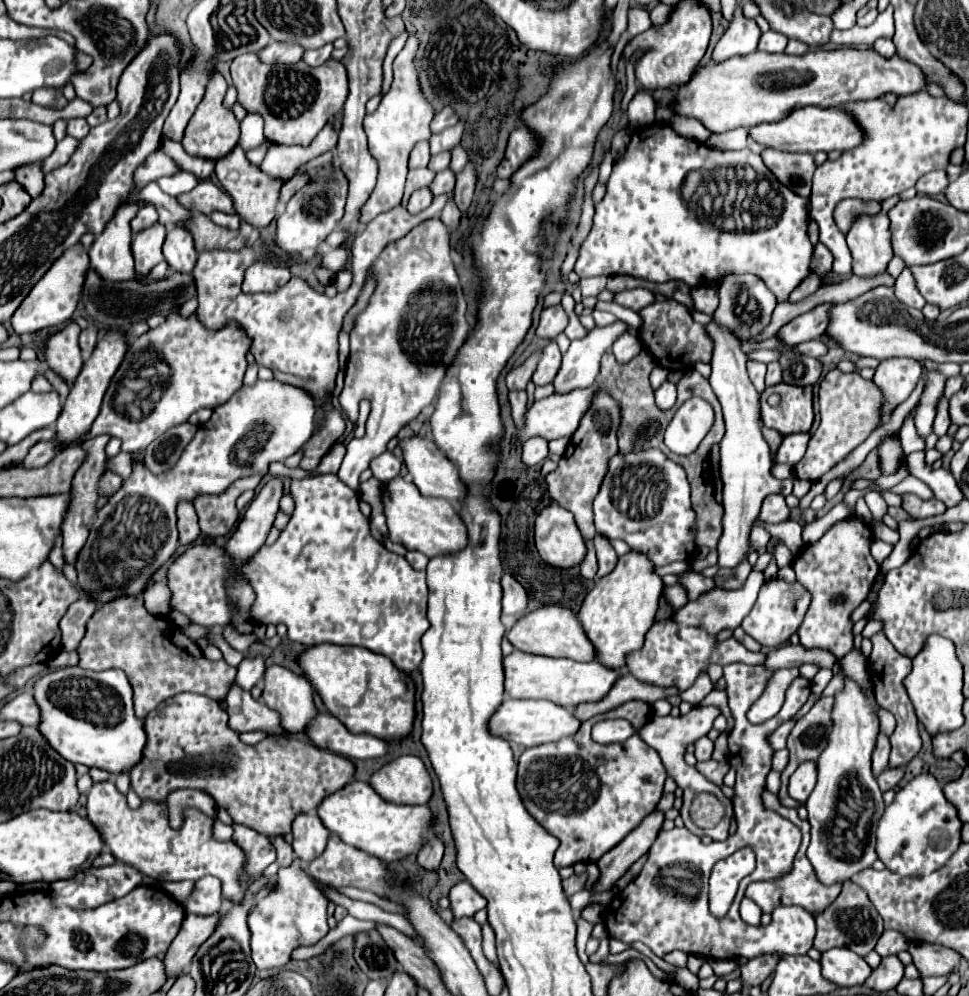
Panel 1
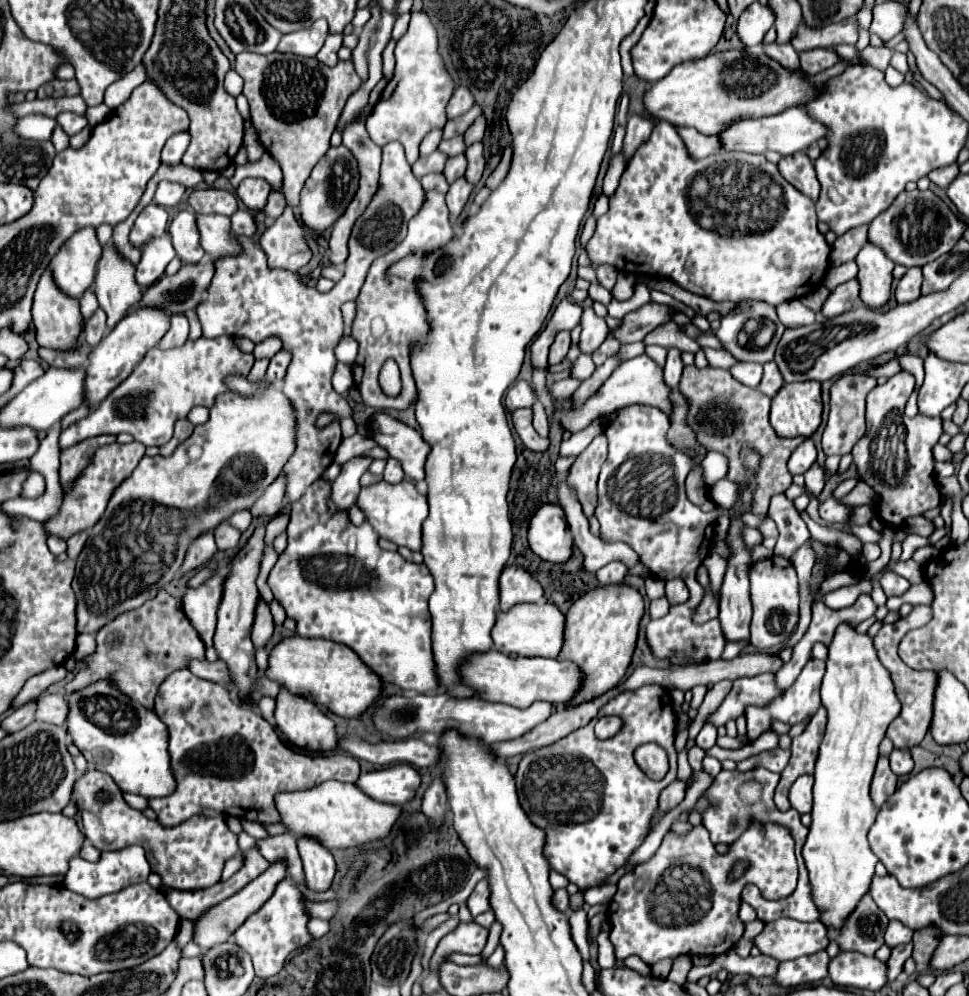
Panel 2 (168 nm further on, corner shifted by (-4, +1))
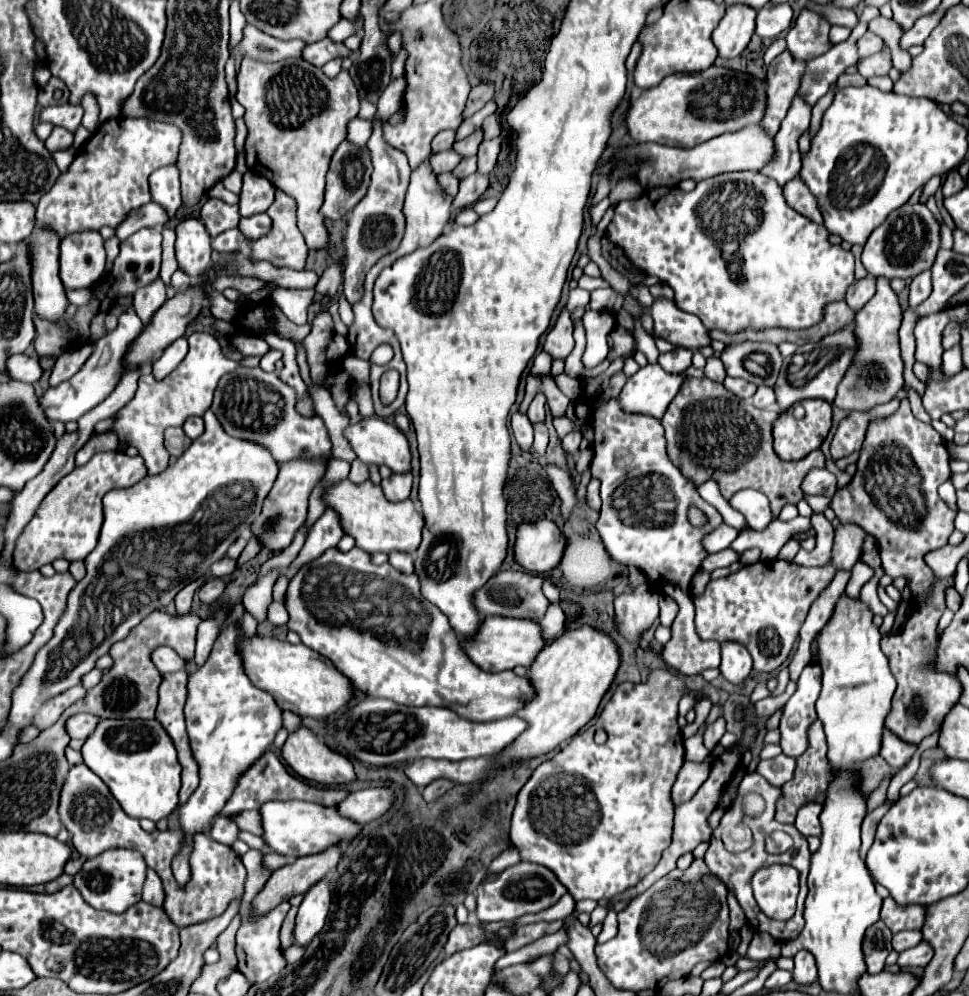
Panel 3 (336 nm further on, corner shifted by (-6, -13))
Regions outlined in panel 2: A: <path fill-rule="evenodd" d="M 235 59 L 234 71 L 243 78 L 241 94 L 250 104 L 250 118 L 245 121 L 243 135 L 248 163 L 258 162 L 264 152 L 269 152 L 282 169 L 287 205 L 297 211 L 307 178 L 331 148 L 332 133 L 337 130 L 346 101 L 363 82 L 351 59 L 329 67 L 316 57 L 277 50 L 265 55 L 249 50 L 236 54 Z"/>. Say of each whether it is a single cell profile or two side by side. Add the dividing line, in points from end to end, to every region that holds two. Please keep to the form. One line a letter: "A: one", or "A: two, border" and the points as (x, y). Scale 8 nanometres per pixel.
A: two, border (248, 120), (251, 122), (257, 133), (259, 143), (265, 151)

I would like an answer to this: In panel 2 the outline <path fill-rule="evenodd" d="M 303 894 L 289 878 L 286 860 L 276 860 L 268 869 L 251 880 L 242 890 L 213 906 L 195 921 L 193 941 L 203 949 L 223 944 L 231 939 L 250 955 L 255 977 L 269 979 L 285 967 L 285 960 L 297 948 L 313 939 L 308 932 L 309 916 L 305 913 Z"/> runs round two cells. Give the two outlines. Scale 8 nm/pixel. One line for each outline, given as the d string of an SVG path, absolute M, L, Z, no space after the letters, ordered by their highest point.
M281 859L271 862L265 872L251 880L242 890L231 898L224 900L221 904L213 906L195 921L195 936L193 939L195 944L203 949L210 949L216 944L223 944L233 939L235 930L242 926L244 921L252 914L258 912L262 905L266 904L266 901L274 895L276 886L287 877L289 877L289 873L287 872L286 860Z
M287 877L276 886L274 895L266 904L235 930L233 942L250 955L255 977L269 979L269 976L278 975L282 967L285 967L289 954L297 951L297 948L305 947L313 939L308 932L310 918L303 908L302 897L303 894Z

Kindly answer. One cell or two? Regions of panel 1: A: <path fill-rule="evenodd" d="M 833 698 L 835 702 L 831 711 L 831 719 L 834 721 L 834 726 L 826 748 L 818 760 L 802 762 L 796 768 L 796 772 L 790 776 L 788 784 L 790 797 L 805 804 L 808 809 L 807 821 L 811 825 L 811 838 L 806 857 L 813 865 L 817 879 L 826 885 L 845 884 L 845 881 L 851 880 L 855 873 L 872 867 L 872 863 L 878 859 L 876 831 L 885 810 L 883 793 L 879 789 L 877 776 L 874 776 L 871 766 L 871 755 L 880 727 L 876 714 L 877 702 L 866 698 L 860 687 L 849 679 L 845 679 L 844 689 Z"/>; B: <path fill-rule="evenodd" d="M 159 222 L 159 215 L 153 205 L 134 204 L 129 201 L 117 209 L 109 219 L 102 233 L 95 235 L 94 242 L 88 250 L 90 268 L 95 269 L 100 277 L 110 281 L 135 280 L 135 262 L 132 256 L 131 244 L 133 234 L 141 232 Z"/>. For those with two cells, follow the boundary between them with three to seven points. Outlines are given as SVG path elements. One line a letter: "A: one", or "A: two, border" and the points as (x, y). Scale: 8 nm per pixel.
A: two, border (816, 760), (816, 780), (805, 803)
B: two, border (139, 204), (130, 222), (132, 234)

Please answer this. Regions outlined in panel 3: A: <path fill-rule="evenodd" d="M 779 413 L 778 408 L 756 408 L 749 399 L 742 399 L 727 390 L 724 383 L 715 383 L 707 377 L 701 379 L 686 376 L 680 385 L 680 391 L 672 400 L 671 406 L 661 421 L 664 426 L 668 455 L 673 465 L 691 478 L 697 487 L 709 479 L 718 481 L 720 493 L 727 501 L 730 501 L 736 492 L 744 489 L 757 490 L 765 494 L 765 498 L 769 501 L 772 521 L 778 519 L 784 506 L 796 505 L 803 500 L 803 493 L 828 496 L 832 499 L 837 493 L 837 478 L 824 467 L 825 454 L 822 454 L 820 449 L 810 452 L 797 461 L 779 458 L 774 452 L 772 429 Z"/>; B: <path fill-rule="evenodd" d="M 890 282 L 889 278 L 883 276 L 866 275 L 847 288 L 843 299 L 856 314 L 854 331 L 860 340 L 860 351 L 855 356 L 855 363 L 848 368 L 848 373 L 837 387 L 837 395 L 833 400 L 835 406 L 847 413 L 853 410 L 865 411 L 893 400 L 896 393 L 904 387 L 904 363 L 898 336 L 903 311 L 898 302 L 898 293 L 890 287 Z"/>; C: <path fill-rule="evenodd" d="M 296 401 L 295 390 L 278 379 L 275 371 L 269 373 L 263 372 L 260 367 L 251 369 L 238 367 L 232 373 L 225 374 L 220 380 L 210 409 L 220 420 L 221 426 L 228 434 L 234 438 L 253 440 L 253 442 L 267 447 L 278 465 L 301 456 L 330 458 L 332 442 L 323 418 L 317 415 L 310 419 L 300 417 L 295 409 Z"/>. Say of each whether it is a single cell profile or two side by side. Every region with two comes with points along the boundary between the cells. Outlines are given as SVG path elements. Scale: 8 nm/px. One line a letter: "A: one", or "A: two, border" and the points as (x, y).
A: two, border (823, 467), (812, 467), (803, 476), (800, 483), (800, 488), (803, 492)
B: two, border (876, 277), (875, 290), (871, 298), (855, 313)
C: one

